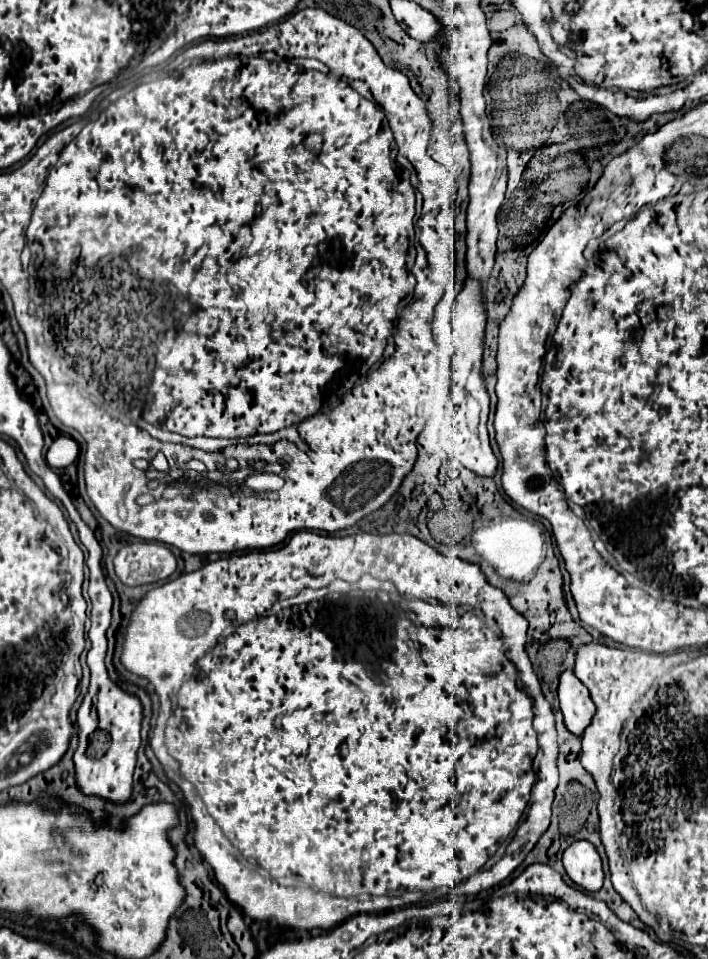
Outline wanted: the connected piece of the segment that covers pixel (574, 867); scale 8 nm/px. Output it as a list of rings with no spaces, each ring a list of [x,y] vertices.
[[[574,841],[562,857],[564,869],[568,877],[580,885],[588,893],[596,893],[602,889],[604,871],[598,851],[588,841]]]

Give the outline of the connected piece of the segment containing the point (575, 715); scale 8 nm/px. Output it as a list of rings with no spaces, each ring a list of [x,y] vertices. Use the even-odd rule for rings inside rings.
[[[564,671],[560,677],[558,697],[566,729],[572,735],[582,737],[584,729],[592,721],[592,715],[596,713],[596,705],[592,703],[588,689],[580,683],[580,679],[572,671]]]

